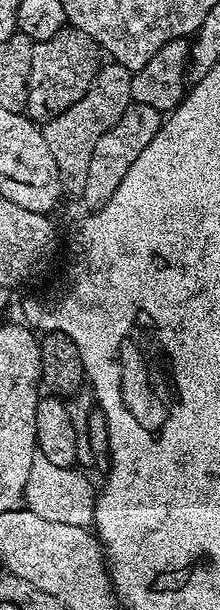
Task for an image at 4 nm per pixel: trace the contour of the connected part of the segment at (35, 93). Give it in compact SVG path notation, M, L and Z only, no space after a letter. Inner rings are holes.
M65 27L58 31L58 35L54 35L54 39L33 44L28 76L27 116L37 123L47 123L62 115L62 111L74 107L74 103L78 103L78 99L82 99L82 95L86 95L94 83L101 64L100 46L81 29Z

